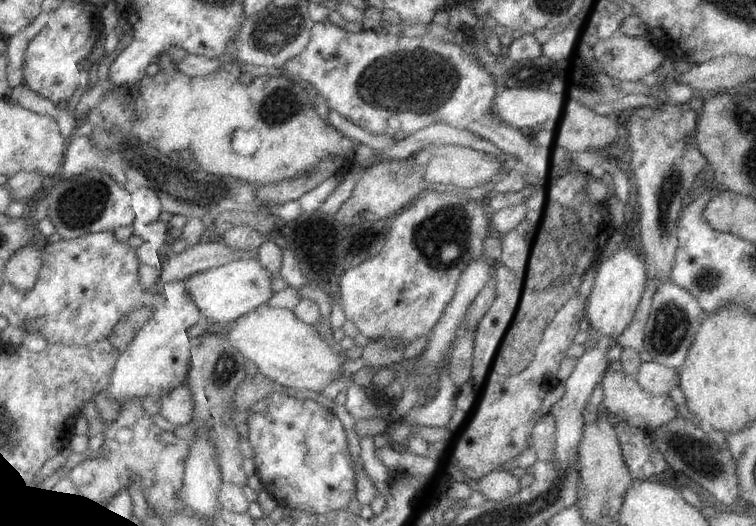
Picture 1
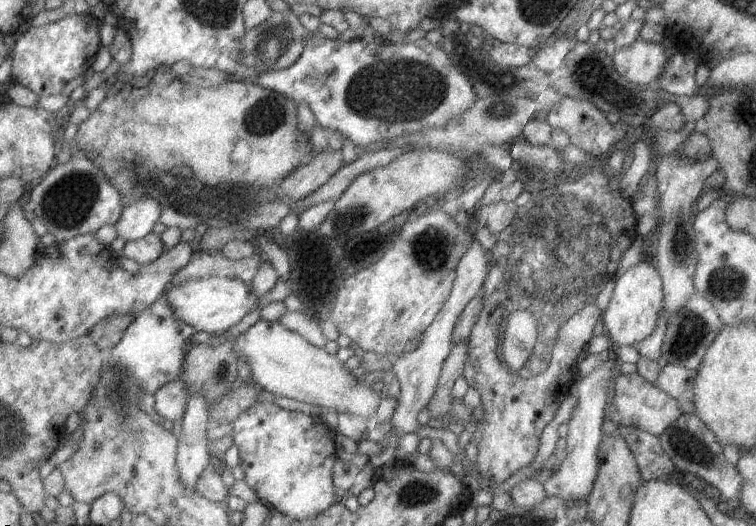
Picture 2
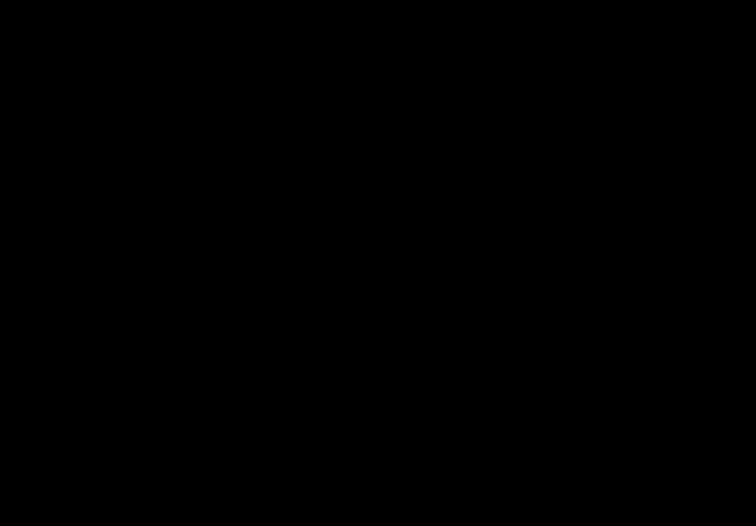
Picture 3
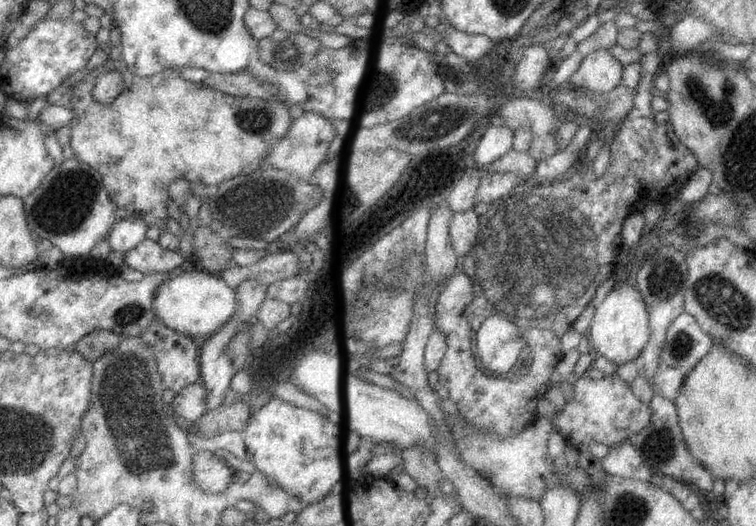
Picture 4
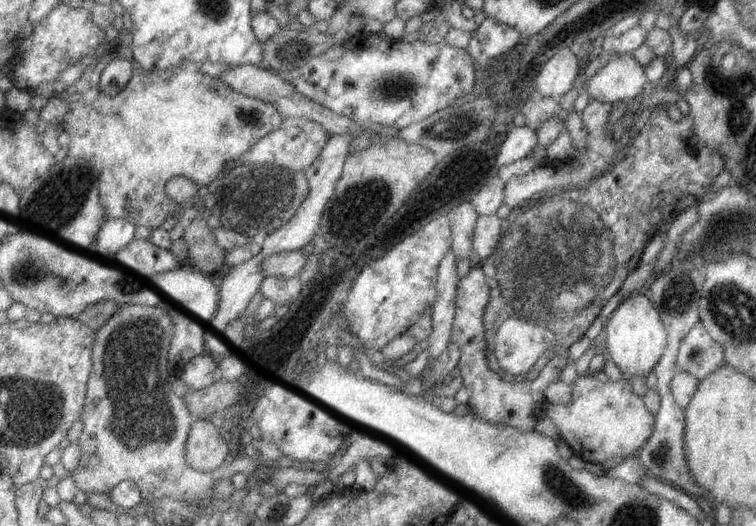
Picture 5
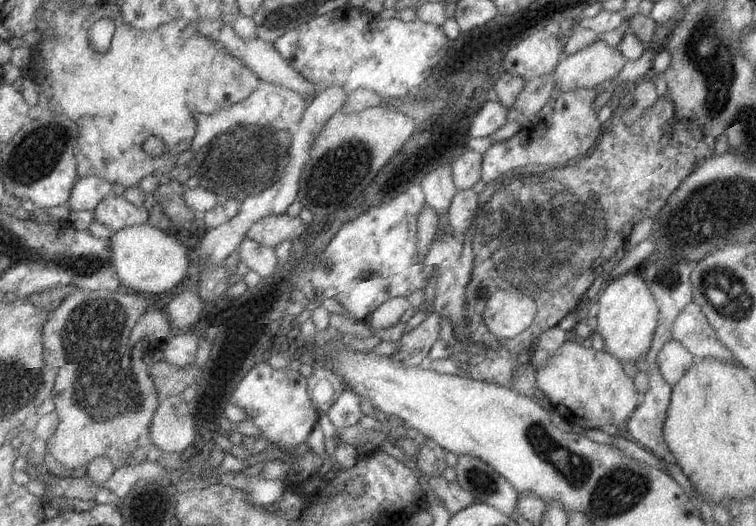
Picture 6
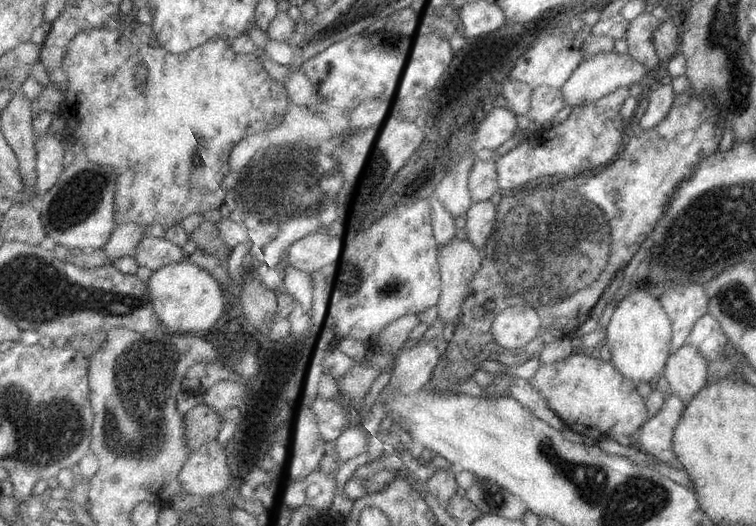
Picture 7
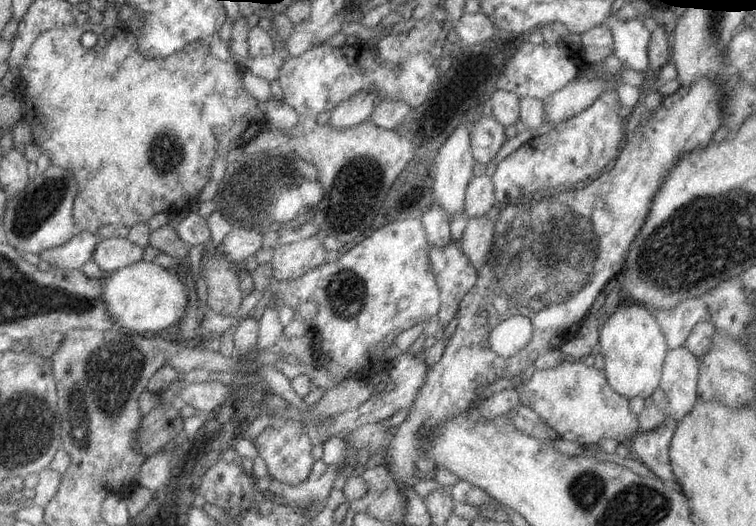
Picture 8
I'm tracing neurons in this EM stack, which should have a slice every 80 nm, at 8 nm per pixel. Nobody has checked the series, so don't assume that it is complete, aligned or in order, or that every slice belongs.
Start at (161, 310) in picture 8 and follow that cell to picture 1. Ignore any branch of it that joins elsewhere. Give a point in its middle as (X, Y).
(223, 293)

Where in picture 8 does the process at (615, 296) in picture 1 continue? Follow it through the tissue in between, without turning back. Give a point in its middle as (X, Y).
(633, 346)

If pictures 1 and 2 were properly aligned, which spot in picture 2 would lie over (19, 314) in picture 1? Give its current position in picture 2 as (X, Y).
(9, 312)

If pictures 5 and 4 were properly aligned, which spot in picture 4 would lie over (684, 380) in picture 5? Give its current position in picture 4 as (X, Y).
(675, 372)

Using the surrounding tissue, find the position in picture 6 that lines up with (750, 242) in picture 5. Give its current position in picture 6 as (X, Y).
(738, 222)

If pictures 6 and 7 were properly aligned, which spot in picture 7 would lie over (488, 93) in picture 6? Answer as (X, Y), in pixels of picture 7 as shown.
(499, 103)

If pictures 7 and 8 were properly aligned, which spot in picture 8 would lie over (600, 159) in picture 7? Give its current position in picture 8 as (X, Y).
(589, 169)

